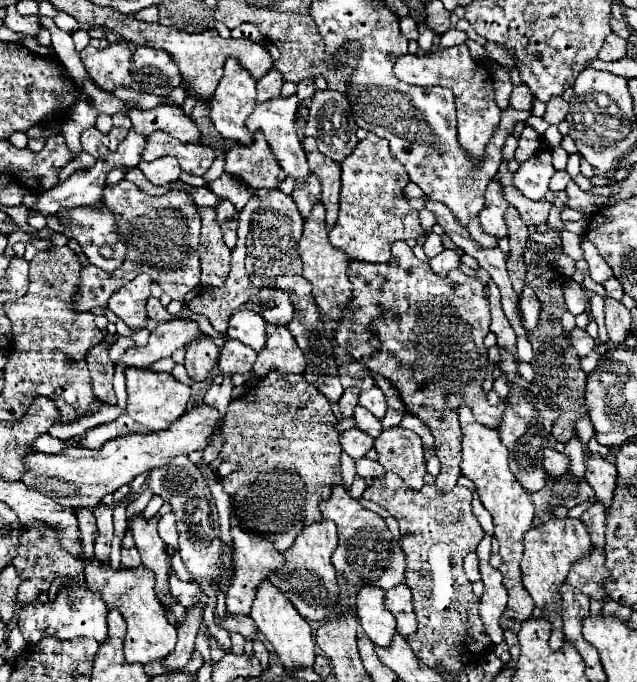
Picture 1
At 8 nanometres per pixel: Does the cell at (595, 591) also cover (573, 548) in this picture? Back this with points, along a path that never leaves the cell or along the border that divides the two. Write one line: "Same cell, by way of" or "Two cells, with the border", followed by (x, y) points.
Two cells, with the border (565, 583), (572, 564), (578, 558), (588, 555), (593, 547)

